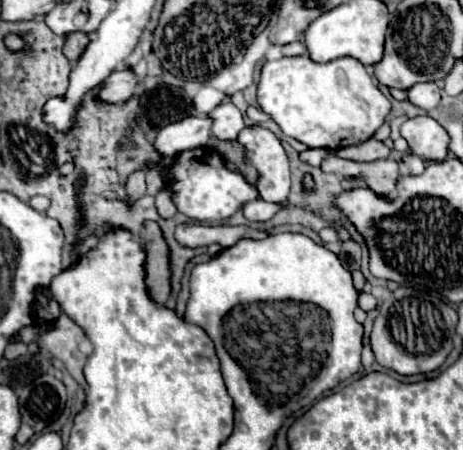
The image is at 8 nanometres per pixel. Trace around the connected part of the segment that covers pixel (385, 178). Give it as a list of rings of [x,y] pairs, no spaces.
[[[330,156],[322,162],[322,172],[326,174],[342,174],[364,180],[378,194],[394,194],[396,182],[400,178],[398,164],[394,160],[376,160],[376,162],[354,162],[338,156]]]

